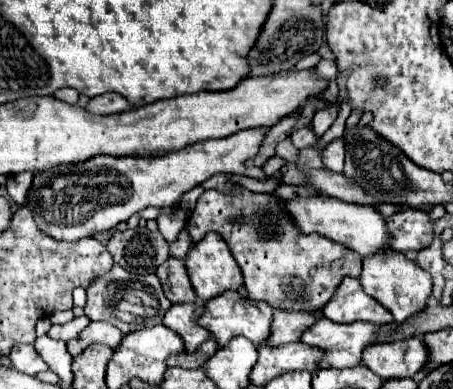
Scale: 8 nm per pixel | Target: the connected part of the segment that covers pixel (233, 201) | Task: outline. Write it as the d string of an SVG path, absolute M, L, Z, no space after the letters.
M243 186L233 188L229 194L205 190L187 222L187 232L191 236L191 244L197 244L205 232L221 234L243 272L249 298L265 300L273 304L273 308L323 308L343 276L357 278L361 274L363 262L353 250L341 248L341 244L315 232L301 234L285 208L285 200L273 194L249 192Z

